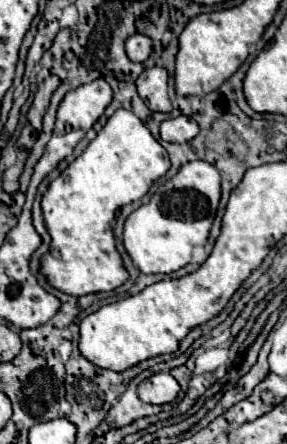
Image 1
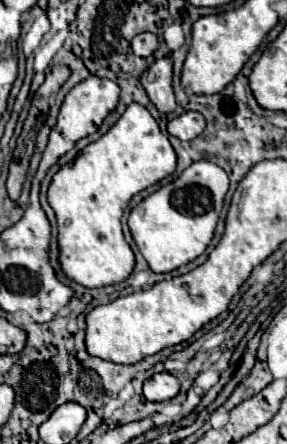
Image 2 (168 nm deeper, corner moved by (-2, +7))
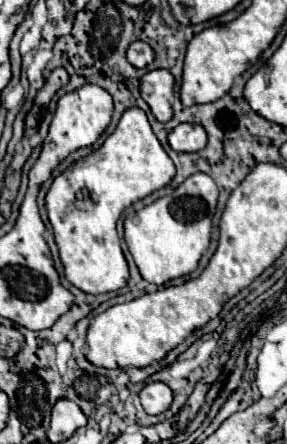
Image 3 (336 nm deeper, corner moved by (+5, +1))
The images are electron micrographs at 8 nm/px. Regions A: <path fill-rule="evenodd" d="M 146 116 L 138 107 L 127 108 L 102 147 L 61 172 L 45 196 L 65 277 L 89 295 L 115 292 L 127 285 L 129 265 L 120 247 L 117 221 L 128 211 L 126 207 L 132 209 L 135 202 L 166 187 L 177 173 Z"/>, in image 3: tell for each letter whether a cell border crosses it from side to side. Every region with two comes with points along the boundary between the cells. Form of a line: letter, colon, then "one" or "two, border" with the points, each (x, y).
A: one

